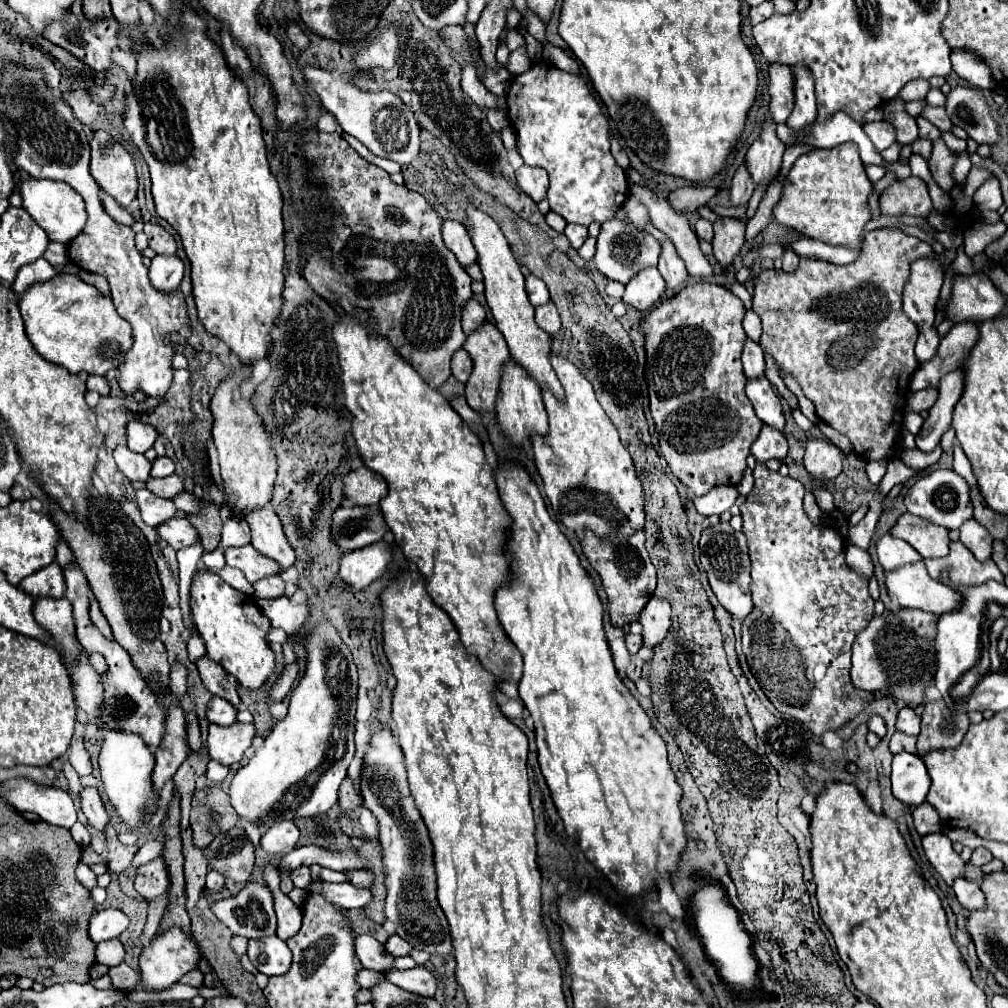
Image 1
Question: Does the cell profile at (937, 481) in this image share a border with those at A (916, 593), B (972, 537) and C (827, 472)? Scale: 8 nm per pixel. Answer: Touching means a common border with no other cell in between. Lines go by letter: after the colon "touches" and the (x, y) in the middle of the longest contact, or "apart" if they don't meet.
A: apart
B: touches (965, 522)
C: apart

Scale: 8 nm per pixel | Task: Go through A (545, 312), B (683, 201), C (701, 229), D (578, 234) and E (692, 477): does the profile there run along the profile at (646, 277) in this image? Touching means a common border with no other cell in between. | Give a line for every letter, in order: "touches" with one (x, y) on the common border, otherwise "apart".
A: apart
B: apart
C: apart
D: apart
E: touches (655, 305)

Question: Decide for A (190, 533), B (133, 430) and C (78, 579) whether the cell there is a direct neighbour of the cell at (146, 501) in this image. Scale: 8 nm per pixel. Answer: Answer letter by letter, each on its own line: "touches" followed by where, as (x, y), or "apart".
A: touches (164, 522)
B: apart
C: apart

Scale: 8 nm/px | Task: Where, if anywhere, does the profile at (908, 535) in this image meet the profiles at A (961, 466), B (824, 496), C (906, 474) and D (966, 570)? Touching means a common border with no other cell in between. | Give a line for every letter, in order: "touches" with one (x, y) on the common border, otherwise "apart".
A: apart
B: apart
C: apart
D: touches (941, 556)

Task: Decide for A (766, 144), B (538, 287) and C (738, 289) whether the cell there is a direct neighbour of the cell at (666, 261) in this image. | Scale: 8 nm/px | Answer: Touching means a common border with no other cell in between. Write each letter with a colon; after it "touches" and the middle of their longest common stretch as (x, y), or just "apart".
A: apart
B: apart
C: apart

